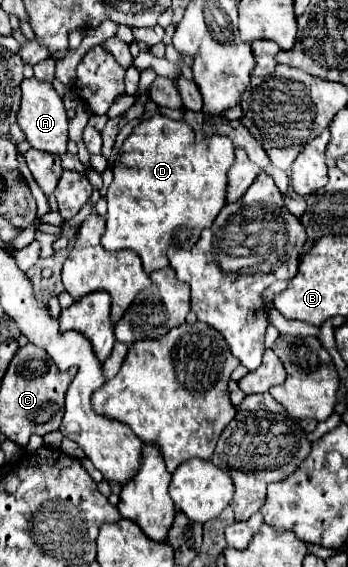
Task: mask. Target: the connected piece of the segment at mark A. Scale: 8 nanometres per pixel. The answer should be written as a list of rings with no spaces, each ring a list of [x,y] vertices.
[[[35,77],[25,79],[21,83],[21,91],[23,91],[23,97],[21,97],[21,109],[17,113],[17,123],[19,123],[21,131],[25,133],[29,145],[33,149],[39,149],[39,151],[45,151],[45,153],[51,153],[57,157],[65,155],[67,141],[69,141],[69,137],[67,137],[67,113],[65,113],[63,101],[57,95],[57,91],[51,87],[51,83],[39,81]]]

